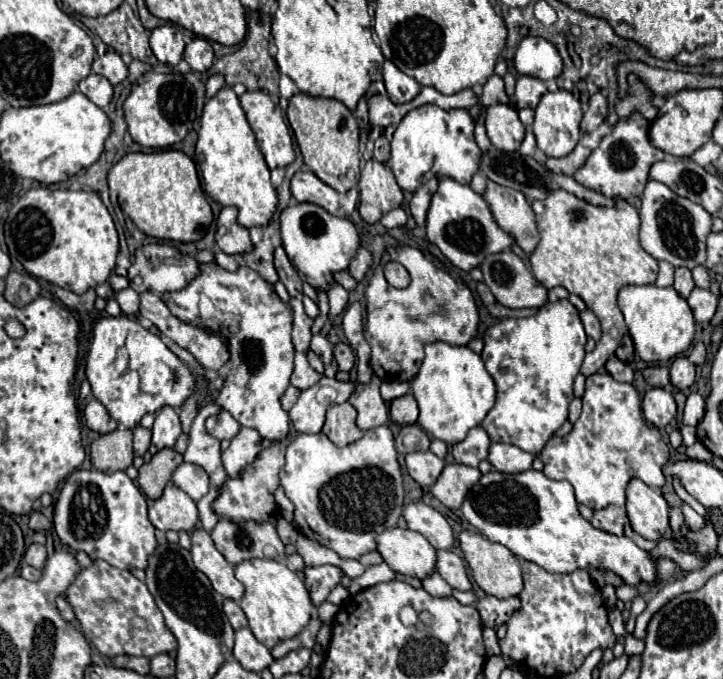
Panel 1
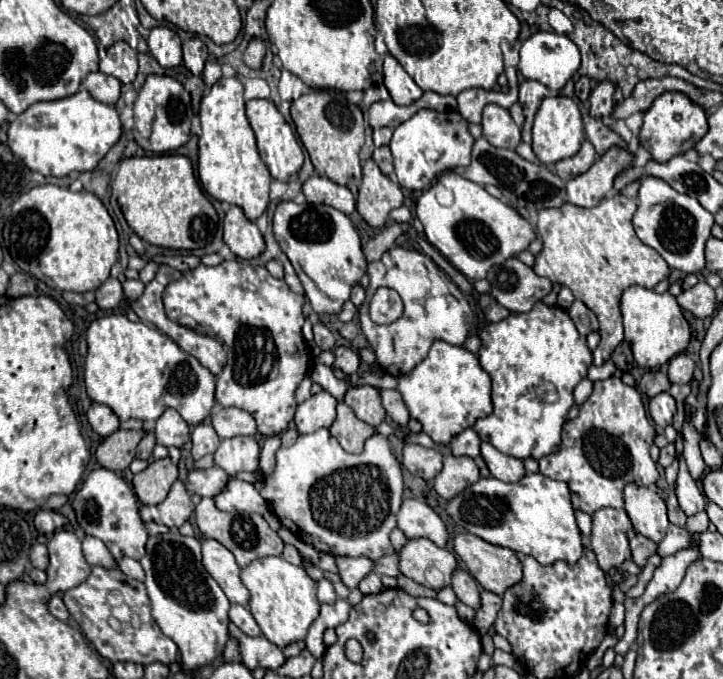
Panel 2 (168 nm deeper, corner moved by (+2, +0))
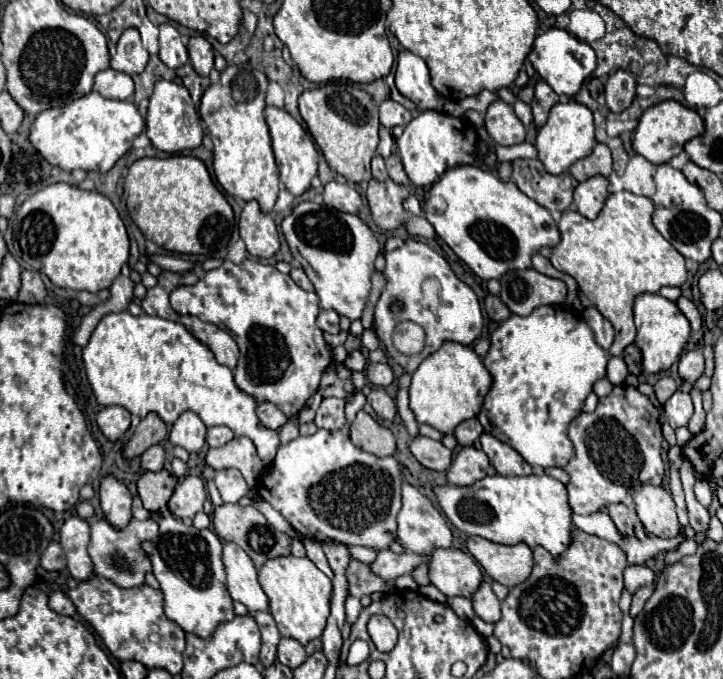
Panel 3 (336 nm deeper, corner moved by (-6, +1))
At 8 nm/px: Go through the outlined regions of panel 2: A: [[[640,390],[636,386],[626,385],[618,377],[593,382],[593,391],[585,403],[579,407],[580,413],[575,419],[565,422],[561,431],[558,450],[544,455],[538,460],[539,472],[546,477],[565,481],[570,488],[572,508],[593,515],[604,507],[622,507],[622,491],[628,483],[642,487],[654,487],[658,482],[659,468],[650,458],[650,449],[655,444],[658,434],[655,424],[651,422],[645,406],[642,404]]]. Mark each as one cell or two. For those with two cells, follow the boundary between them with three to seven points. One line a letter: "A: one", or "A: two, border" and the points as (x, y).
A: one

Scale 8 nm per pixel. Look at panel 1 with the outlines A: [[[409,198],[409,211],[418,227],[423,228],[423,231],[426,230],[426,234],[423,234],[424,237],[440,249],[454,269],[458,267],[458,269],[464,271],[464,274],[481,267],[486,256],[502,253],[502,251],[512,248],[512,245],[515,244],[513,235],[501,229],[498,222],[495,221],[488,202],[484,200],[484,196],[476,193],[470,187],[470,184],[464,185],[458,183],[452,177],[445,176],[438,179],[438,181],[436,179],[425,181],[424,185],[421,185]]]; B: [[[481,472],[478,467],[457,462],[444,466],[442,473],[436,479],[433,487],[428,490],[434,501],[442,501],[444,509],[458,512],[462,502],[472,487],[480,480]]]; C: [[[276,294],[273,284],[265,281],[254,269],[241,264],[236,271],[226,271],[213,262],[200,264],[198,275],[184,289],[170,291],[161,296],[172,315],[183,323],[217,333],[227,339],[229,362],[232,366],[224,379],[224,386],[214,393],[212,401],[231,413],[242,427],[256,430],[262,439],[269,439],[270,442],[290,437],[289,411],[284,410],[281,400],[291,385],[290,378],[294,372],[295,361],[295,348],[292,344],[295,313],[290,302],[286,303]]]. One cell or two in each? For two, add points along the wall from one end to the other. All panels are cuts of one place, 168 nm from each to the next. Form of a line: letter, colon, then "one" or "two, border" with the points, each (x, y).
A: two, border (438, 181), (436, 190), (431, 195), (427, 206), (423, 227)
B: one
C: one

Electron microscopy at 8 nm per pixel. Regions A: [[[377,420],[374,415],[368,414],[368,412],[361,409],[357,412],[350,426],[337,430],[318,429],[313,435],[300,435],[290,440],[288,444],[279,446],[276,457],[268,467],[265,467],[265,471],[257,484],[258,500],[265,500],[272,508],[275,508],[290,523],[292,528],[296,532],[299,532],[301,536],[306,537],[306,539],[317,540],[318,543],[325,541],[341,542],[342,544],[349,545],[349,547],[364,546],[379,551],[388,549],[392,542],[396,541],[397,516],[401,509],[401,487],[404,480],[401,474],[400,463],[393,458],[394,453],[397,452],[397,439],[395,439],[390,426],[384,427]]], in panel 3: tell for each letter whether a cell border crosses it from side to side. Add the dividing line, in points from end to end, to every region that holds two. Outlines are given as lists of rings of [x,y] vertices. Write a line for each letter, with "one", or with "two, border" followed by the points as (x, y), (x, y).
A: two, border (348, 426), (349, 439), (357, 447), (380, 457), (393, 456)

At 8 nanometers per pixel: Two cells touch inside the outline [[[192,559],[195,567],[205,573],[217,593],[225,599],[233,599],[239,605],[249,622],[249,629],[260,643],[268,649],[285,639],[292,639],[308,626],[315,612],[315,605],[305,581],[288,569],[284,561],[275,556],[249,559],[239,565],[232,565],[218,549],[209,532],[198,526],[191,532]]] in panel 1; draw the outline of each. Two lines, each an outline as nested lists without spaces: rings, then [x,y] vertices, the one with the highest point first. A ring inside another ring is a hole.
[[[198,526],[191,532],[192,559],[195,567],[205,573],[217,593],[225,599],[239,602],[244,596],[245,588],[236,579],[235,565],[228,563],[226,558],[216,549],[209,532]]]
[[[275,556],[249,559],[236,565],[234,572],[236,579],[245,588],[239,605],[247,617],[249,629],[268,649],[273,649],[282,640],[296,637],[308,626],[315,605],[312,604],[305,581],[288,569],[284,561],[277,560]]]

